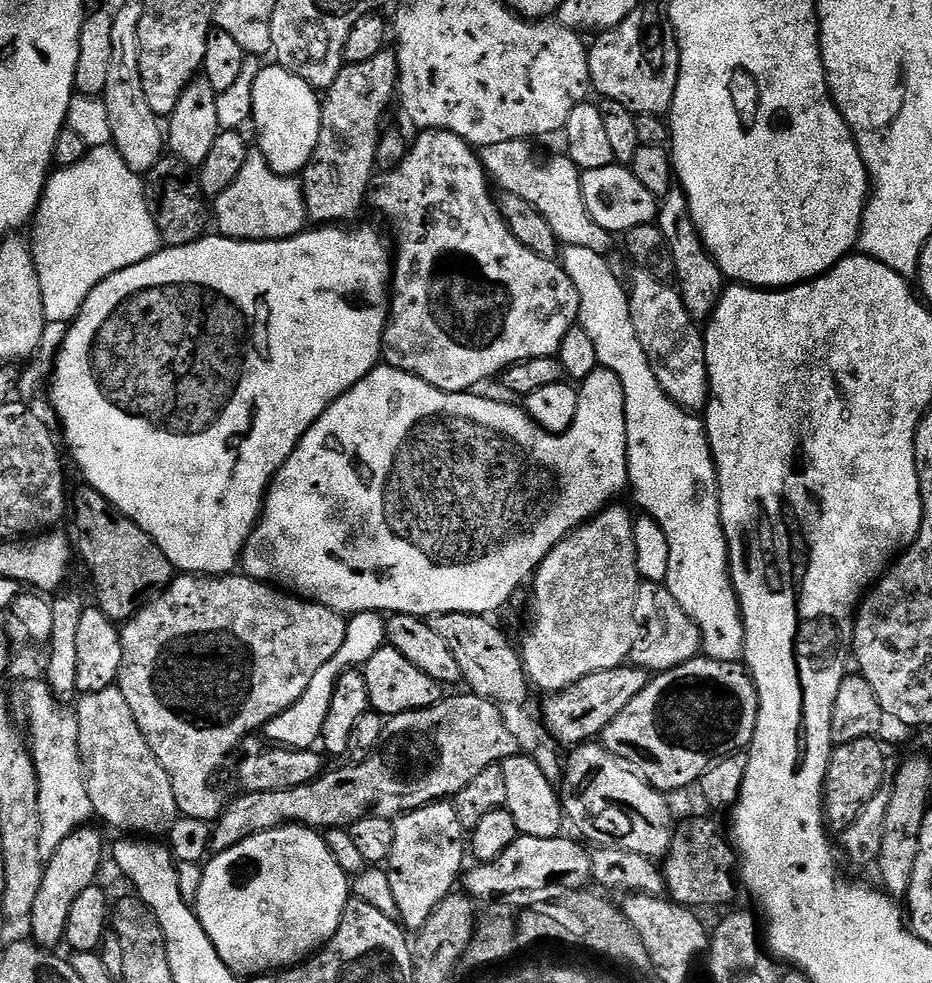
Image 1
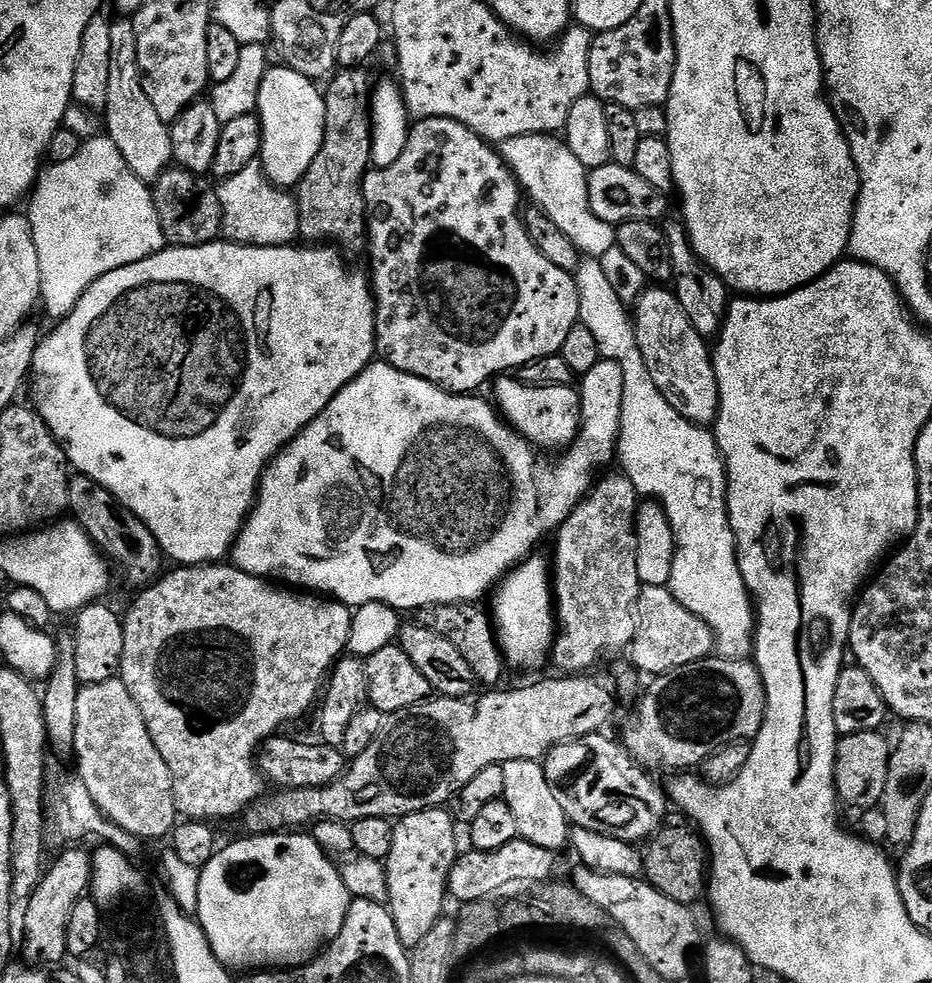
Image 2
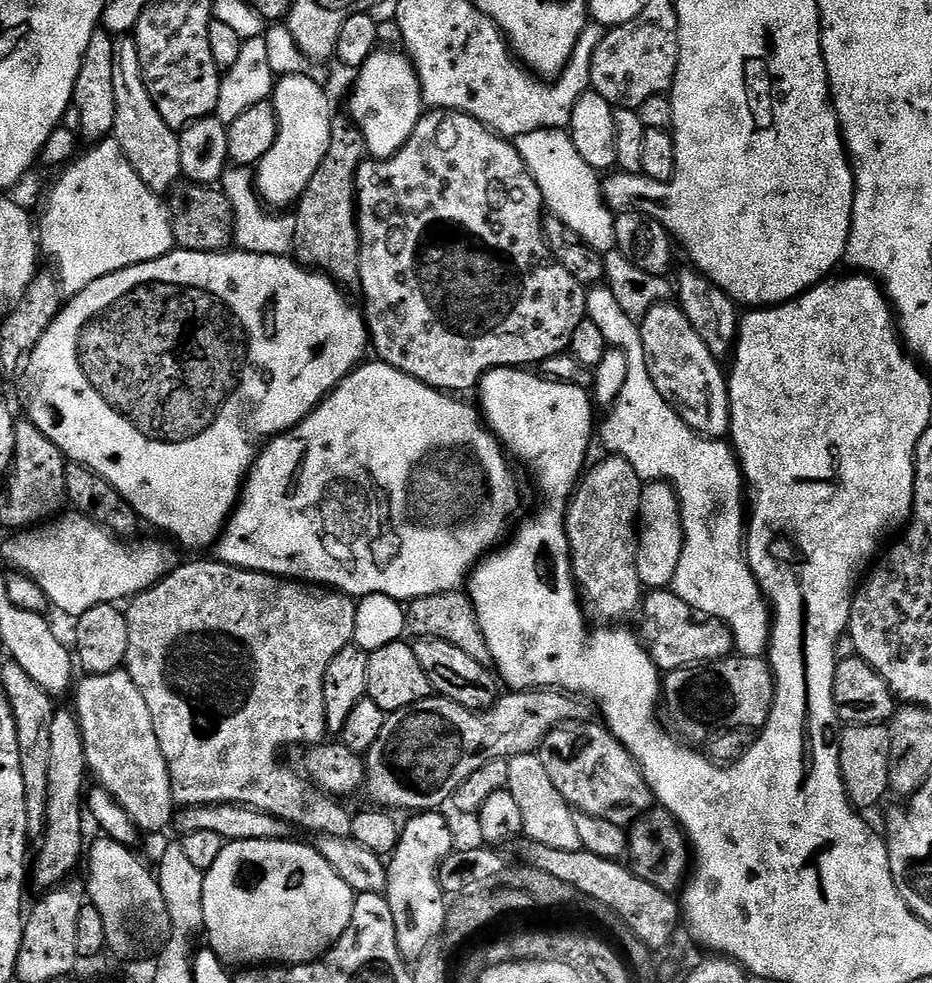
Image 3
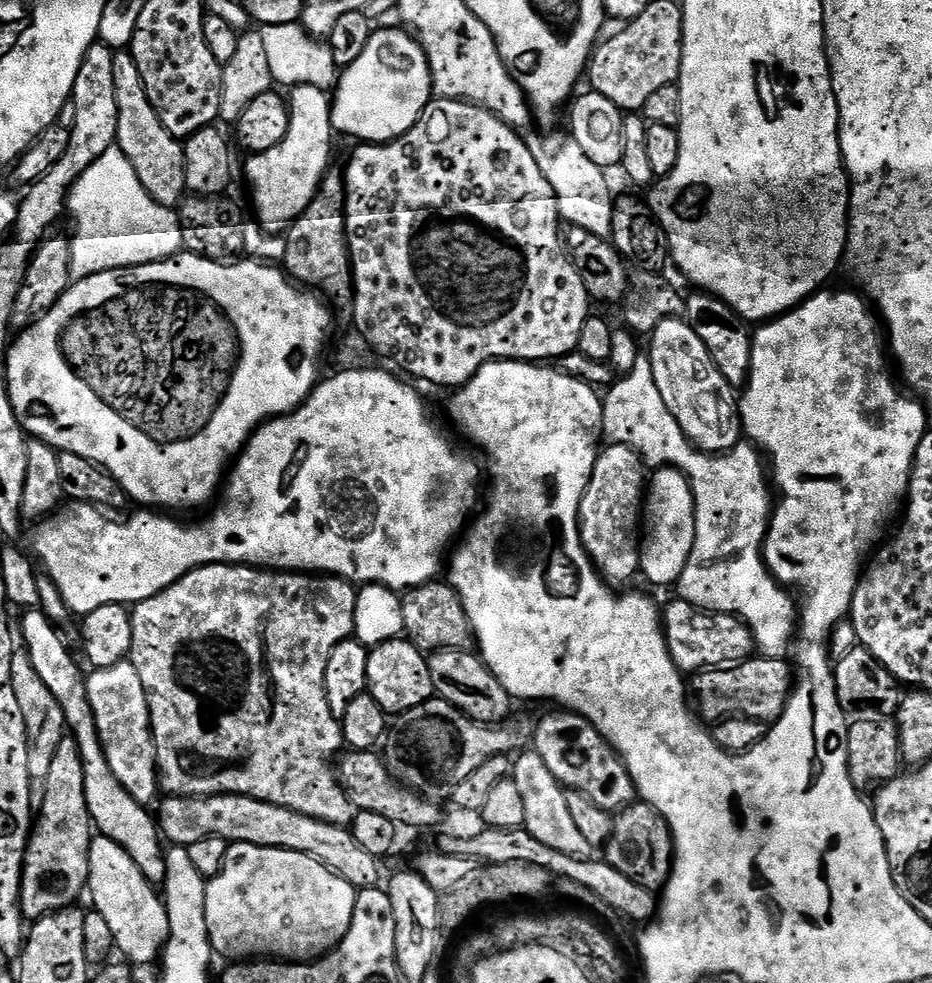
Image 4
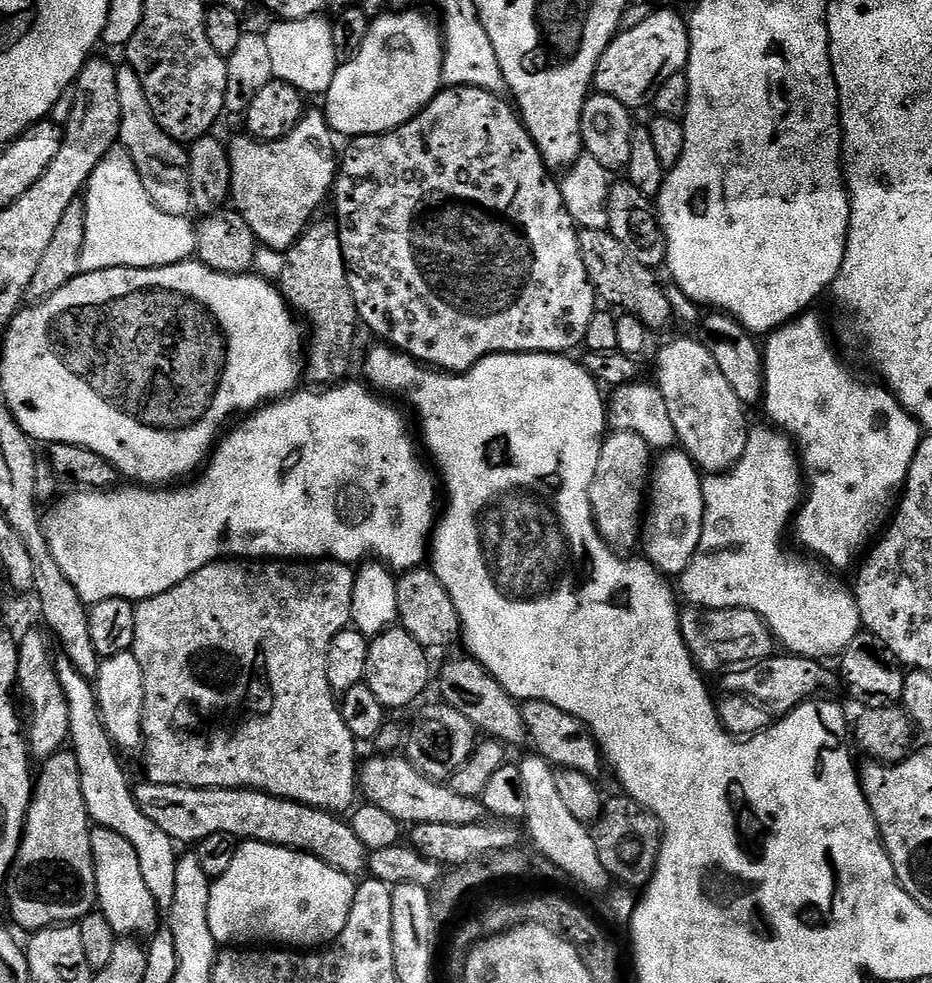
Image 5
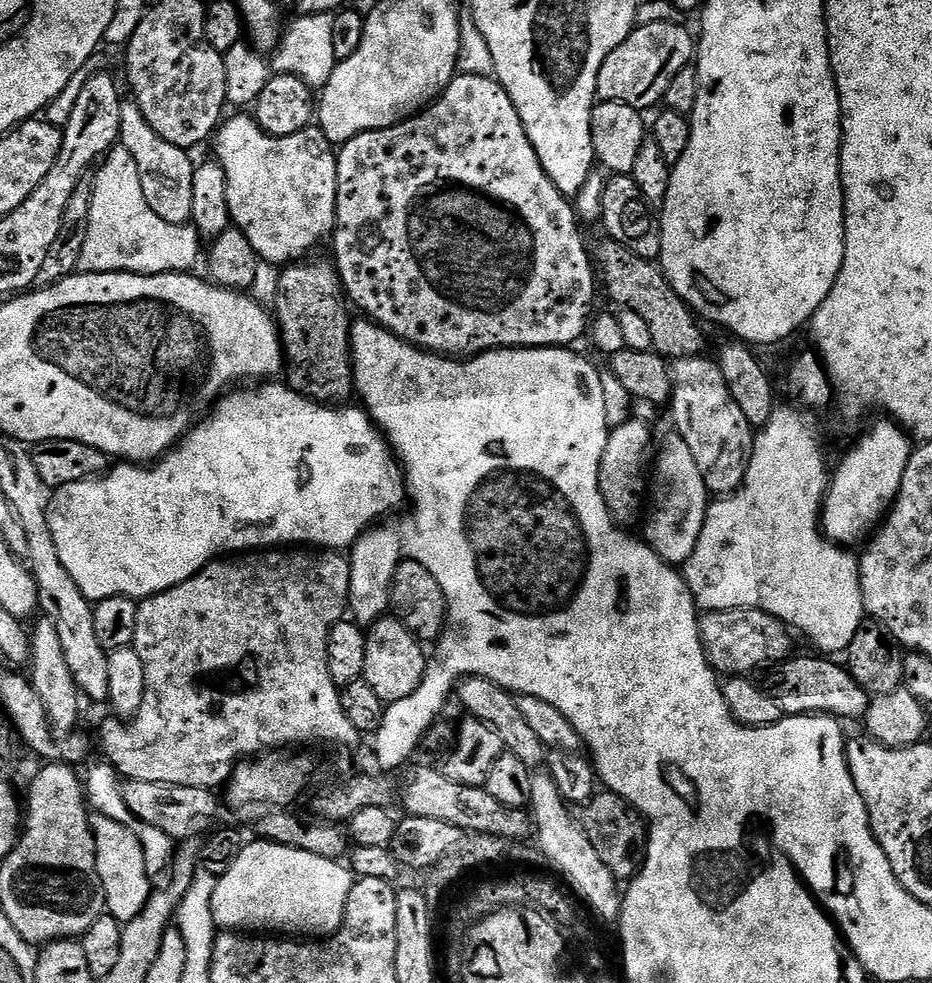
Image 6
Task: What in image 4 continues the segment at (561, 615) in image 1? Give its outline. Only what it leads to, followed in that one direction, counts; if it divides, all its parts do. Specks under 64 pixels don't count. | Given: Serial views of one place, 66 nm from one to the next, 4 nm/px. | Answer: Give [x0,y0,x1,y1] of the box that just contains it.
[580,444,646,586]

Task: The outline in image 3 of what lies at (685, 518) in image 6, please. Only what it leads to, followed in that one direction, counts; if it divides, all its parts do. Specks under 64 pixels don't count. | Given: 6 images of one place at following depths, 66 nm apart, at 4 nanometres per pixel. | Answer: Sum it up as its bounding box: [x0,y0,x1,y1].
[638,480,684,590]

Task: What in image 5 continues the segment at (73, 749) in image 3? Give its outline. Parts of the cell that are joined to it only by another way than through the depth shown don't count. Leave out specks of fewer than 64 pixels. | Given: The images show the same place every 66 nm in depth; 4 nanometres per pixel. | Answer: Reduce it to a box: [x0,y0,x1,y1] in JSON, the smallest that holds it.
[6,750,97,934]

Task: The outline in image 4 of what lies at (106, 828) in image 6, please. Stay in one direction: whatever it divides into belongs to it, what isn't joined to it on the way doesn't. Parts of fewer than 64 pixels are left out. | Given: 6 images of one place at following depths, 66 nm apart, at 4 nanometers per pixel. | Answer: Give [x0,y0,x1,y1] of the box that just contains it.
[86,835,170,966]

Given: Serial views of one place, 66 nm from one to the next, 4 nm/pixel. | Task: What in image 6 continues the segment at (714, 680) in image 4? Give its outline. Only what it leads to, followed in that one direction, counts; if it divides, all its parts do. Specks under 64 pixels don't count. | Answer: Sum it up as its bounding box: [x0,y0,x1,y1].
[766,654,869,722]

